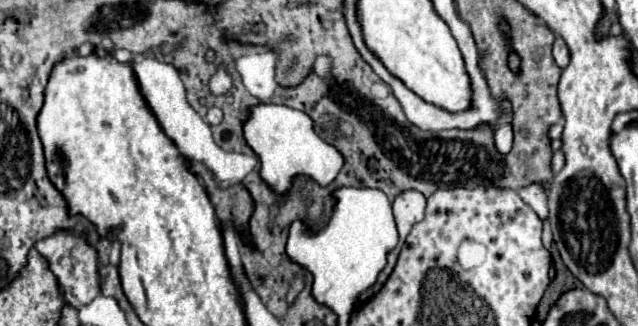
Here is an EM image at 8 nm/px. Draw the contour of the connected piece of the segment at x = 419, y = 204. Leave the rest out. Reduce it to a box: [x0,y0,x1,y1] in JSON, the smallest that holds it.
[354,190,426,308]

